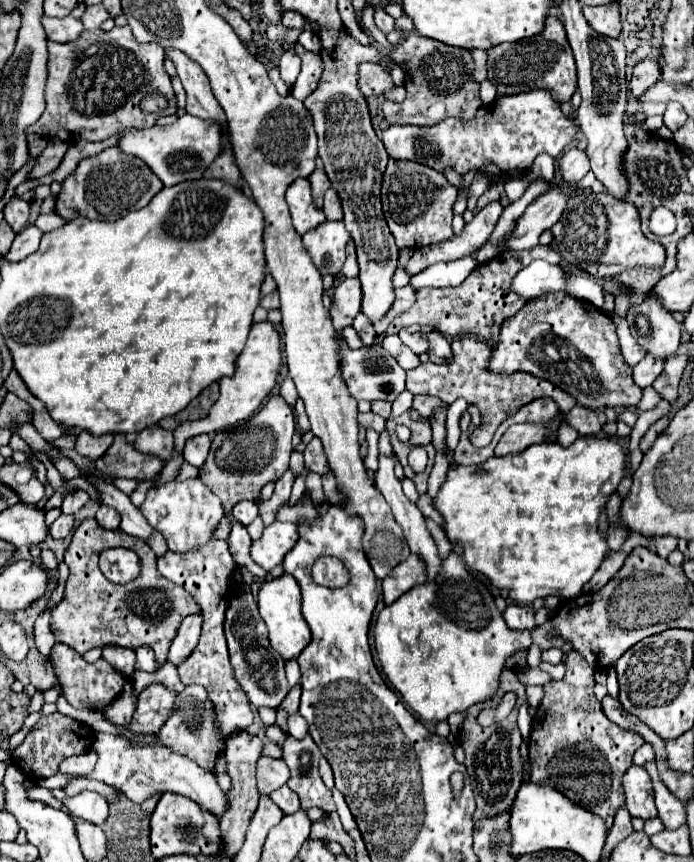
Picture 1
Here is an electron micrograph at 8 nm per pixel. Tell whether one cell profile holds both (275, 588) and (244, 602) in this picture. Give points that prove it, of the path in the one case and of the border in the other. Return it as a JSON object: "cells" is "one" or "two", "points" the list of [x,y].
{"cells":"two","points":[[257,599],[260,615],[266,624],[267,632],[269,632],[270,645],[274,648],[275,652],[279,653],[279,656],[285,659],[285,662]]}

